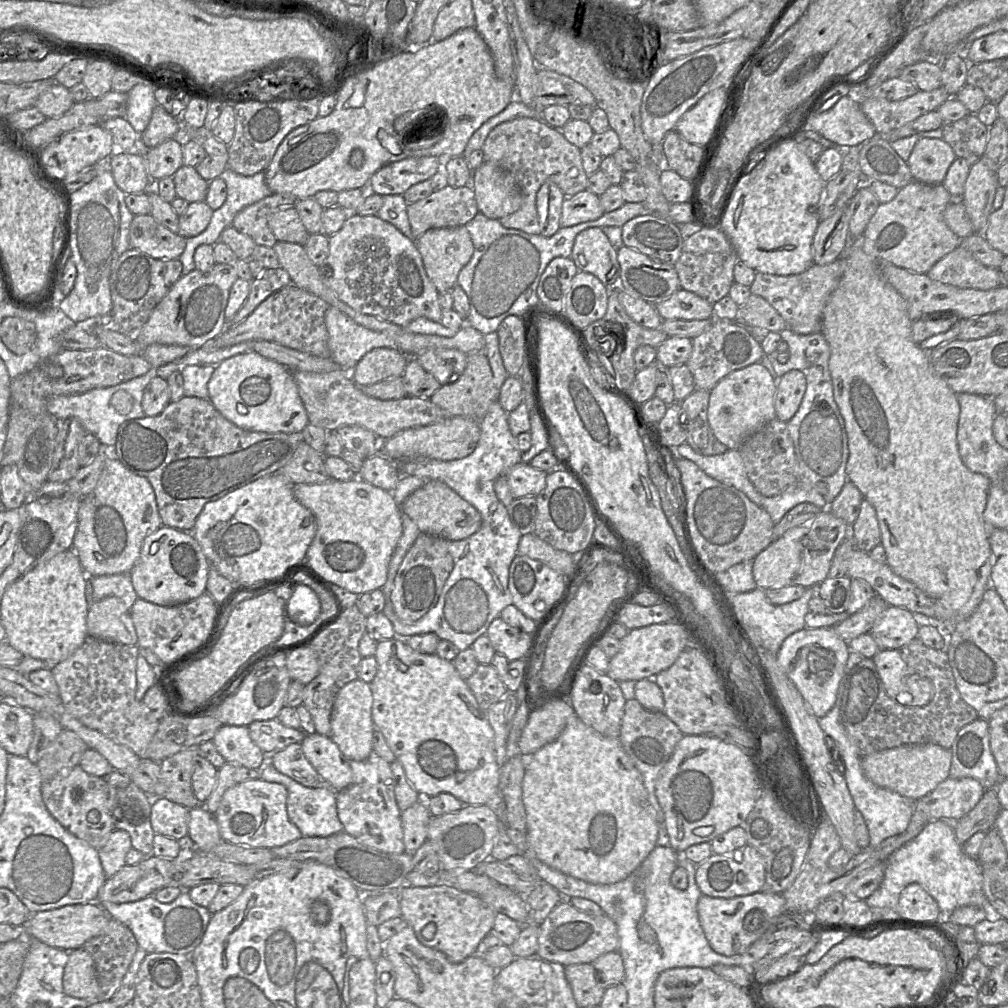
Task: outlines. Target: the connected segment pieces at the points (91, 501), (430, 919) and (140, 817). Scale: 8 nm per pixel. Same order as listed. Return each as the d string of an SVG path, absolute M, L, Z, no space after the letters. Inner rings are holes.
M109 456L96 487L82 498L73 549L88 576L127 573L138 561L144 539L162 525L148 479L128 470L115 456Z
M403 885L397 896L400 903L400 916L411 926L420 943L441 951L452 963L460 963L471 955L480 953L482 941L491 934L496 912L482 899L469 892L450 886L416 887ZM428 923L435 923L436 933L433 939L423 937L421 931Z
M113 770L103 778L108 784L107 808L115 818L116 829L129 833L132 848L145 856L153 856L153 798L135 785L130 776L120 771Z

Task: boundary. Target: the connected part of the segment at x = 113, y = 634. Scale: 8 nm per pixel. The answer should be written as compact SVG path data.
M115 596L91 603L87 615L87 630L90 636L98 639L127 645L138 644L131 609Z

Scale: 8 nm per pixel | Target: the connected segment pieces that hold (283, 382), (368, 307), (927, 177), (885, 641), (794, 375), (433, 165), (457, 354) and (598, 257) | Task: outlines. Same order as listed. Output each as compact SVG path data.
M250 351L220 362L207 385L208 399L230 422L248 431L300 434L308 417L292 372L286 366Z
M349 213L342 228L329 236L326 264L331 267L332 274L323 279L325 284L335 292L339 300L355 311L401 327L419 317L440 322L442 308L438 303L439 293L425 271L415 240L407 238L395 226L379 217Z
M921 137L915 144L907 164L917 181L942 184L956 154L943 138Z
M888 606L874 622L870 635L880 649L897 649L917 638L919 625L905 608Z
M791 370L780 378L774 408L776 418L788 422L798 411L806 391L806 377L799 370Z
M424 156L392 162L371 176L365 190L379 195L403 195L411 186L431 179L443 167L444 160Z
M430 349L415 359L441 385L457 379L467 365L467 355L456 349Z
M593 227L580 232L575 238L571 259L578 272L596 276L609 289L618 287L620 265L617 250L602 228Z

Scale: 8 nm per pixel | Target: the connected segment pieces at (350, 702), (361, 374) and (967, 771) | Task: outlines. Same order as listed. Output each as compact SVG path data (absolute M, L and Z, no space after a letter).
M358 678L345 684L336 695L331 713L331 739L348 760L365 760L373 751L372 704L370 683Z
M375 348L361 358L350 371L350 377L359 387L401 377L408 359L409 357L397 349Z
M982 718L964 726L952 747L949 777L974 778L985 789L997 787L1002 776L990 748L989 722Z

